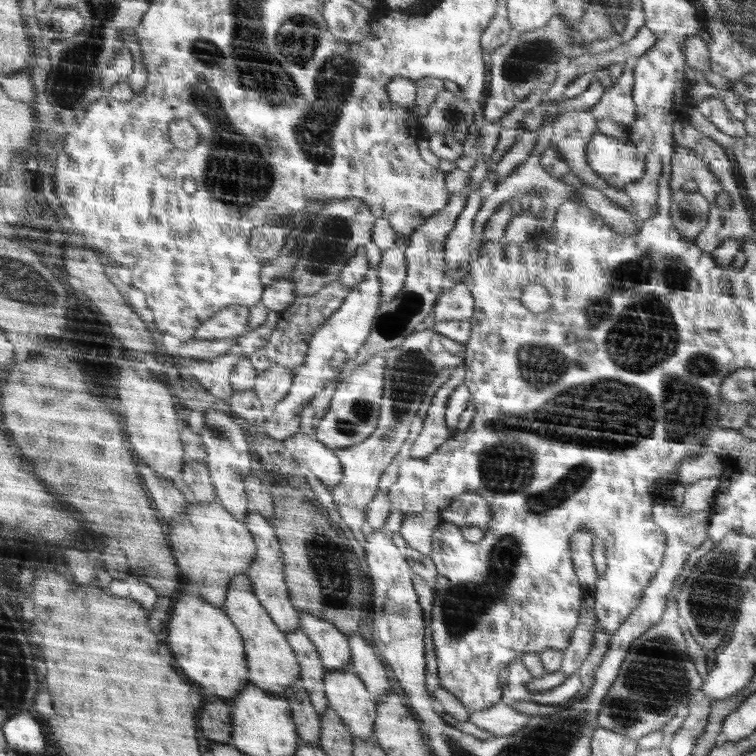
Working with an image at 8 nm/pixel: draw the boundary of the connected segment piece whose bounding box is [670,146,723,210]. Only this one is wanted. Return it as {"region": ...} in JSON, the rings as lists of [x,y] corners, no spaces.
{"region":[[[678,146],[674,150],[671,164],[670,187],[672,192],[682,190],[682,186],[686,182],[694,181],[698,185],[697,192],[706,198],[712,210],[718,210],[715,202],[716,196],[723,192],[722,185],[710,172],[704,160],[700,160],[690,148]]]}

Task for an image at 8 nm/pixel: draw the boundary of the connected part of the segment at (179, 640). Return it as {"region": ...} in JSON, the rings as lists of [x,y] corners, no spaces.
{"region":[[[186,593],[173,600],[171,611],[167,638],[180,668],[202,688],[231,704],[249,683],[249,662],[240,630],[223,609]]]}

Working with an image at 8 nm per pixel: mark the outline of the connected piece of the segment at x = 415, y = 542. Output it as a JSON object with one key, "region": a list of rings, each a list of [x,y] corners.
{"region":[[[435,511],[409,513],[403,518],[399,532],[408,545],[422,554],[431,556],[431,536],[441,522],[442,518]]]}

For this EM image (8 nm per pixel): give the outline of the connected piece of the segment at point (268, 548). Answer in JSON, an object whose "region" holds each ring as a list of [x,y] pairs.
{"region":[[[254,511],[247,512],[243,518],[245,526],[253,535],[253,539],[257,545],[257,556],[253,563],[249,566],[247,576],[253,583],[253,591],[256,593],[261,605],[264,606],[266,612],[272,617],[282,633],[294,632],[300,629],[300,622],[298,622],[298,612],[296,608],[290,604],[288,600],[288,585],[285,583],[285,561],[284,553],[280,552],[281,542],[276,540],[274,530],[268,520],[266,520],[260,513]]]}

